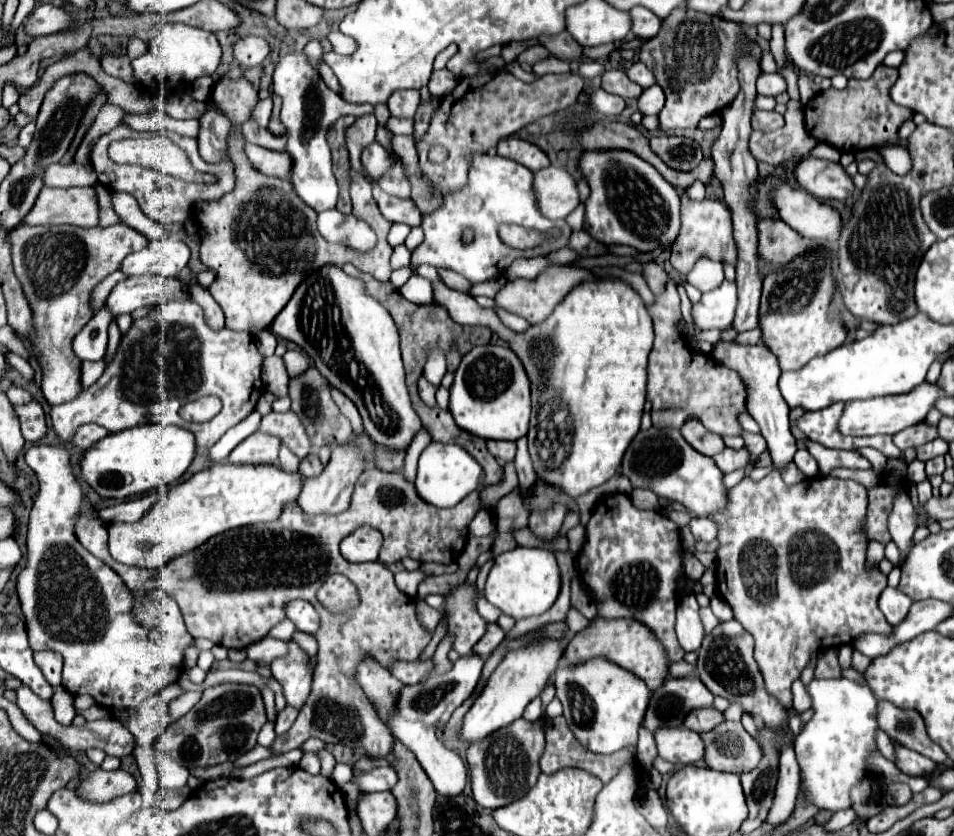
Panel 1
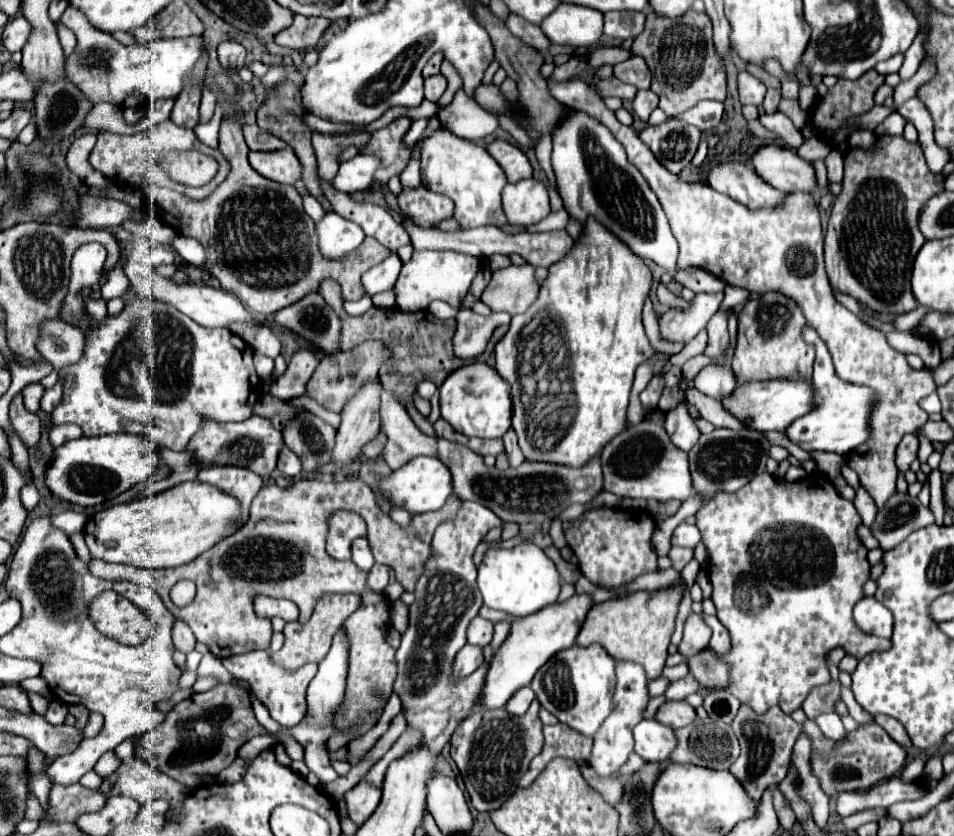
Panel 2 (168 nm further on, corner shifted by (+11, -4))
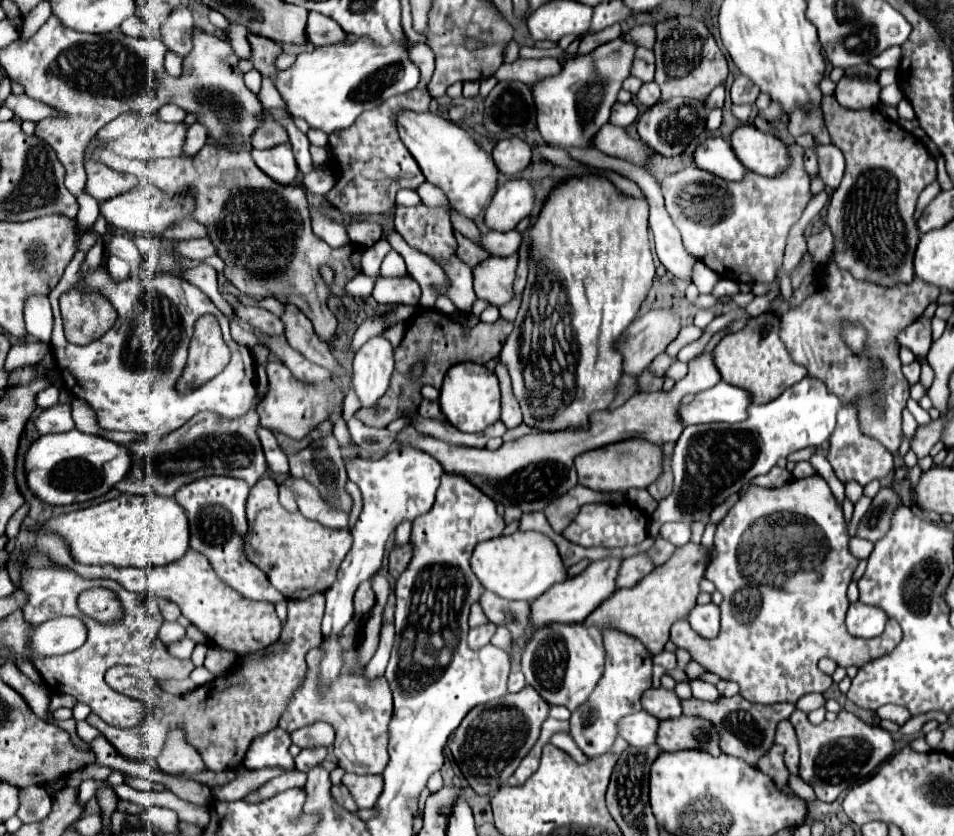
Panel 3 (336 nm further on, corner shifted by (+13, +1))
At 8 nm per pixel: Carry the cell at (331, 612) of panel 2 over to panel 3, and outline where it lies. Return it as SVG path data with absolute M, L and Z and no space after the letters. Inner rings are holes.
M314 594L310 600L288 600L288 620L282 628L278 644L268 648L268 654L256 652L246 662L236 666L232 672L214 678L212 682L186 692L186 694L168 694L160 690L160 686L148 678L148 672L134 668L134 666L114 666L110 672L106 672L108 684L132 698L138 698L142 702L152 702L154 712L146 718L146 724L138 728L114 728L108 726L100 716L90 714L86 722L94 728L98 728L104 738L126 758L130 760L156 760L160 756L160 750L164 746L166 734L170 730L184 730L188 744L196 748L196 752L202 756L208 770L222 772L232 768L238 768L244 760L244 754L250 746L250 742L256 736L266 734L274 726L278 726L278 716L282 714L282 708L286 706L286 700L298 684L302 684L302 676L306 674L306 662L304 656L310 648L318 648L322 644L322 616L324 616L324 594Z

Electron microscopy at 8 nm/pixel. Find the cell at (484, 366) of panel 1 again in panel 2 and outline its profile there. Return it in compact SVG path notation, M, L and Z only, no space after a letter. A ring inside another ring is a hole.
M470 363L452 371L440 387L440 411L458 433L466 437L494 439L502 437L512 425L512 399L510 385L498 371L486 363Z

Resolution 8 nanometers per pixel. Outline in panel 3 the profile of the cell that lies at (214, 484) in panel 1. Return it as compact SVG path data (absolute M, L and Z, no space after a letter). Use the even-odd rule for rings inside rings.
M122 494L114 500L106 500L100 502L96 506L84 508L84 510L74 510L62 516L54 516L48 520L46 526L42 526L42 530L50 530L60 534L70 550L72 556L82 562L82 564L114 564L114 566L136 566L136 568L152 568L152 566L164 566L170 564L174 560L178 560L180 556L186 554L186 550L190 548L190 526L188 526L188 516L186 510L168 496L132 496L132 494Z

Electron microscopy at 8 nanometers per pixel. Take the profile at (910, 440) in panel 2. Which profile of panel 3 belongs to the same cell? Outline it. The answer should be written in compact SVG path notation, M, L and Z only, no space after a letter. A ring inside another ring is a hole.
M834 262L828 264L818 274L820 288L816 294L806 298L796 310L790 310L782 316L782 342L788 352L794 356L794 362L808 368L808 374L826 380L830 392L842 398L844 404L858 396L858 408L862 408L862 428L866 434L880 440L892 454L898 452L902 442L902 410L906 408L910 384L902 376L898 342L896 336L902 328L916 322L926 306L938 298L938 288L932 284L922 284L914 278L914 284L898 284L898 288L878 288L876 284L866 284L854 280L848 272L834 268ZM840 320L858 320L864 328L870 330L870 344L876 344L870 364L854 360L854 354L842 344L838 336ZM845 387L845 388L844 388Z

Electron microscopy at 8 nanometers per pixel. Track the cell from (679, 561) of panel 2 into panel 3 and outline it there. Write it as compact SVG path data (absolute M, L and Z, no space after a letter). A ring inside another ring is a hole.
M656 538L654 546L648 550L648 554L650 554L650 558L654 560L656 566L668 562L668 558L670 558L674 552L676 552L676 546L670 544L670 542L666 542L666 540L662 540L662 538Z

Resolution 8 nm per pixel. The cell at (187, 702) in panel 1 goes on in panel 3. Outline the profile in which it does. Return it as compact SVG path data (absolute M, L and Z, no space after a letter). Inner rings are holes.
M210 646L208 654L206 654L204 666L206 666L214 676L218 676L218 674L222 674L224 670L228 670L234 660L236 660L236 654L234 654L234 652L224 652L222 648Z

